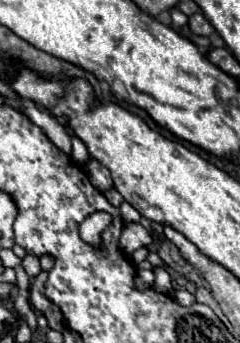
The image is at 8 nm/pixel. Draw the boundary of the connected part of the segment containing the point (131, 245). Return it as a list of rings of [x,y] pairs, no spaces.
[[[137,222],[125,224],[125,228],[121,232],[121,238],[119,238],[119,246],[125,254],[133,254],[135,250],[139,250],[143,246],[149,246],[151,242],[153,242],[153,236],[149,234],[149,230],[143,228]]]

